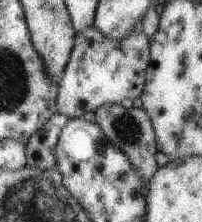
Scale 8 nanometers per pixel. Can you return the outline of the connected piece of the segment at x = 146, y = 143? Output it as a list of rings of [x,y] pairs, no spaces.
[[[103,104],[93,113],[95,114],[95,124],[103,134],[104,140],[116,147],[126,157],[136,178],[140,179],[143,185],[147,185],[158,165],[154,158],[157,154],[155,136],[145,112],[133,107],[125,109],[121,105]]]

